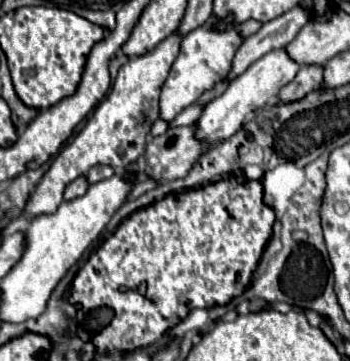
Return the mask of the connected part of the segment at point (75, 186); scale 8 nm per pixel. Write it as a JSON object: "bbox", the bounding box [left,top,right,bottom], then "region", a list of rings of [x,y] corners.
{"bbox":[63,177,89,201],"region":[[[77,177],[73,183],[69,183],[69,185],[67,185],[63,199],[67,199],[67,201],[69,201],[69,199],[75,199],[75,197],[81,197],[81,195],[85,195],[87,187],[89,187],[89,183],[85,181],[85,177]]]}

